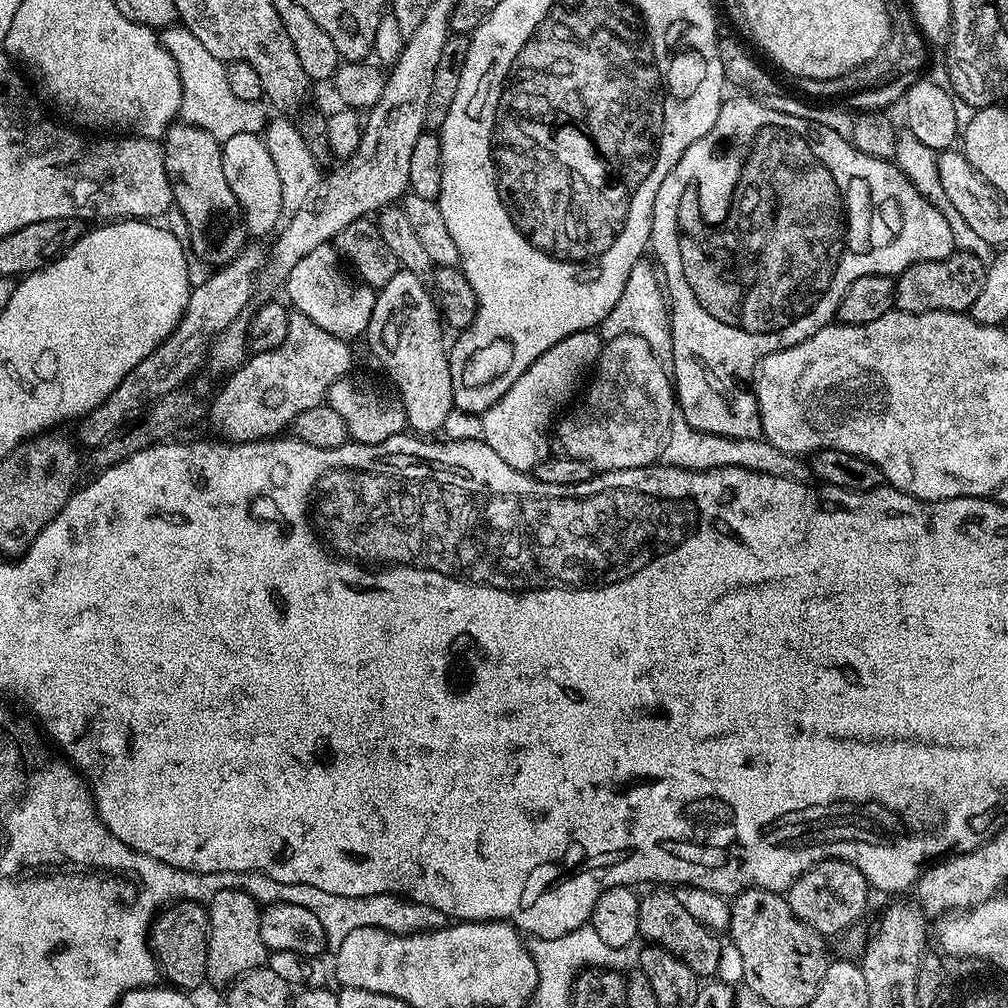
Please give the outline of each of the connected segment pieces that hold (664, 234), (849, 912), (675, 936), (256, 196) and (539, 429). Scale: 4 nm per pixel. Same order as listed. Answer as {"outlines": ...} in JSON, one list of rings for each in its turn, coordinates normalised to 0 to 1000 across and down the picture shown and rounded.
{"outlines":[[[[719,98],[718,102],[714,105],[712,121],[700,134],[696,137],[692,137],[692,141],[686,143],[681,149],[681,153],[677,153],[677,157],[669,165],[669,169],[665,169],[665,173],[661,173],[661,177],[657,181],[657,185],[653,185],[653,192],[649,196],[647,237],[645,239],[646,249],[651,249],[649,258],[653,263],[654,269],[657,271],[657,278],[661,283],[661,294],[665,299],[667,338],[669,339],[669,363],[665,366],[665,372],[669,378],[669,388],[671,390],[674,412],[679,413],[681,419],[685,419],[685,421],[692,427],[703,429],[704,431],[712,431],[720,435],[732,435],[733,437],[753,437],[758,432],[756,419],[754,418],[754,403],[750,398],[750,391],[748,388],[748,374],[754,358],[772,347],[780,347],[784,343],[788,343],[792,339],[796,339],[800,335],[812,331],[812,327],[815,327],[819,322],[826,320],[826,318],[829,317],[829,309],[835,300],[835,296],[839,292],[839,288],[843,288],[843,284],[847,280],[851,280],[851,276],[855,276],[856,274],[884,274],[888,276],[892,274],[893,271],[898,270],[904,262],[910,262],[913,258],[934,258],[949,249],[946,242],[946,235],[942,230],[941,221],[938,220],[938,216],[935,216],[933,209],[931,209],[926,202],[922,202],[915,192],[911,192],[911,188],[901,180],[897,170],[889,166],[885,159],[872,159],[863,153],[859,153],[855,149],[851,149],[845,144],[844,138],[842,138],[841,135],[831,133],[819,125],[815,125],[814,123],[809,124],[804,119],[788,117],[784,113],[772,113],[772,109],[764,109],[753,98],[743,98],[744,99]]],[[[816,853],[804,863],[800,863],[780,883],[780,892],[784,903],[800,919],[818,931],[840,926],[857,909],[861,901],[861,872],[843,855],[838,853]]],[[[647,883],[644,889],[635,889],[633,899],[633,919],[634,928],[640,929],[644,938],[660,940],[665,946],[669,946],[688,966],[695,970],[706,970],[714,960],[714,937],[711,926],[704,924],[700,919],[696,919],[688,909],[673,895],[673,891],[663,883]]],[[[237,131],[221,140],[218,152],[220,170],[224,172],[224,181],[232,192],[234,205],[242,219],[243,227],[249,233],[250,230],[254,234],[264,233],[270,225],[273,227],[279,221],[282,210],[276,168],[272,165],[272,157],[268,157],[268,149],[255,132]]],[[[591,327],[565,331],[558,335],[558,339],[550,339],[550,343],[535,353],[521,367],[518,375],[514,375],[514,379],[510,379],[510,383],[506,383],[506,387],[502,387],[494,399],[490,399],[490,403],[478,410],[475,414],[476,425],[480,428],[478,436],[486,442],[486,446],[490,446],[490,450],[494,450],[494,454],[498,454],[498,458],[502,458],[502,462],[510,462],[510,466],[515,468],[527,469],[545,451],[544,437],[540,432],[543,429],[545,432],[550,414],[570,391],[575,381],[575,372],[590,362],[596,344],[597,334]]]]}

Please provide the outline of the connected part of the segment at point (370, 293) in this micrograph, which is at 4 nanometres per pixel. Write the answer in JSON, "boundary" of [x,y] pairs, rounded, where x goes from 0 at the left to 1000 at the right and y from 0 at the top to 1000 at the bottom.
{"boundary":[[[328,241],[315,244],[315,248],[308,248],[308,252],[304,252],[304,256],[300,256],[300,260],[296,260],[296,264],[292,264],[292,268],[285,272],[285,301],[319,323],[323,331],[331,331],[331,335],[349,339],[352,333],[360,334],[364,330],[367,312],[371,312],[374,287],[350,276],[344,269],[341,271],[337,262],[338,255]]]}

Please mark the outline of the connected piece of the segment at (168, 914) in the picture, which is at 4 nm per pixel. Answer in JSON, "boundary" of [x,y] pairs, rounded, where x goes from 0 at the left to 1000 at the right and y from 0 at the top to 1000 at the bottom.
{"boundary":[[[177,893],[168,897],[152,913],[149,922],[149,939],[155,949],[158,963],[168,977],[179,982],[191,982],[203,975],[206,967],[206,902],[192,893]]]}

